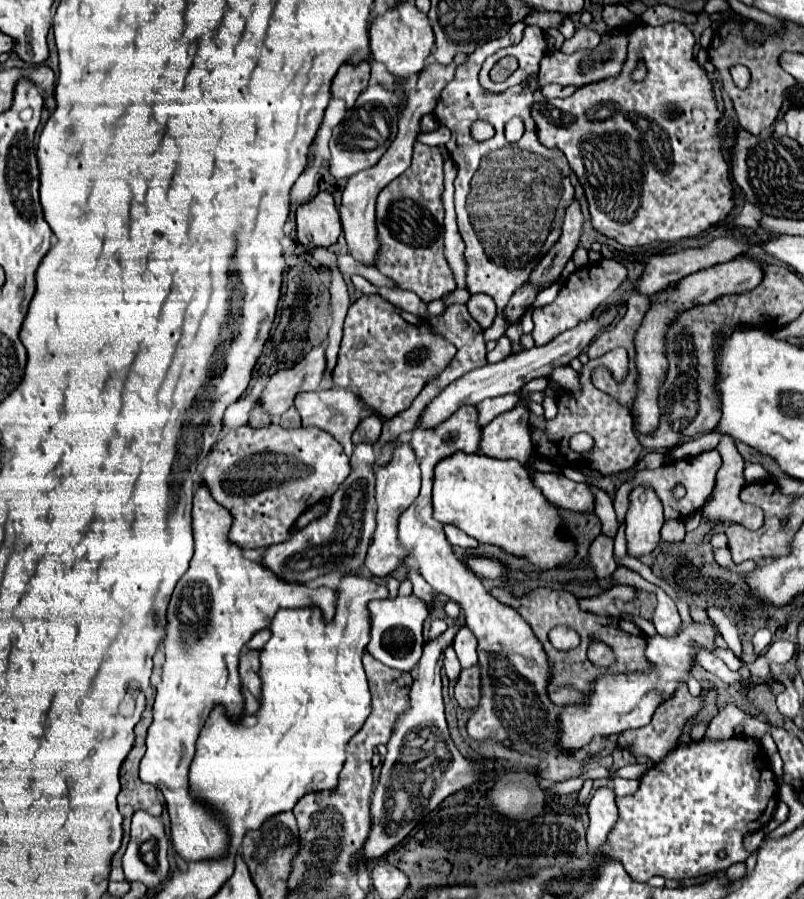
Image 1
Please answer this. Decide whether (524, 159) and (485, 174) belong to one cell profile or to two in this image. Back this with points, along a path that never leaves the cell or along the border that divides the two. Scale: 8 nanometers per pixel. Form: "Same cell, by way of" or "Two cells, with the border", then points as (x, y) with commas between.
Same cell, by way of (504, 165)

